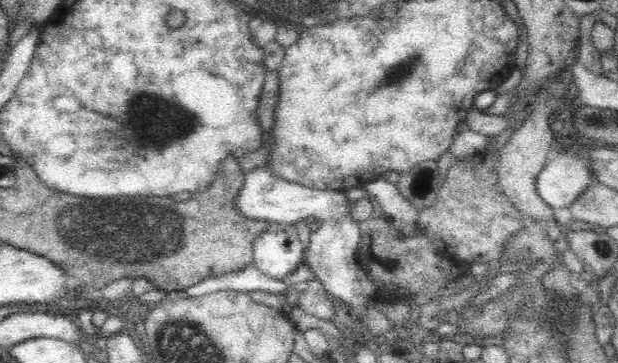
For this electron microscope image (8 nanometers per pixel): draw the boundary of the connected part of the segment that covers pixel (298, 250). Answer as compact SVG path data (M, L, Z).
M276 224L253 240L252 252L261 273L283 281L302 263L303 245L289 224Z

